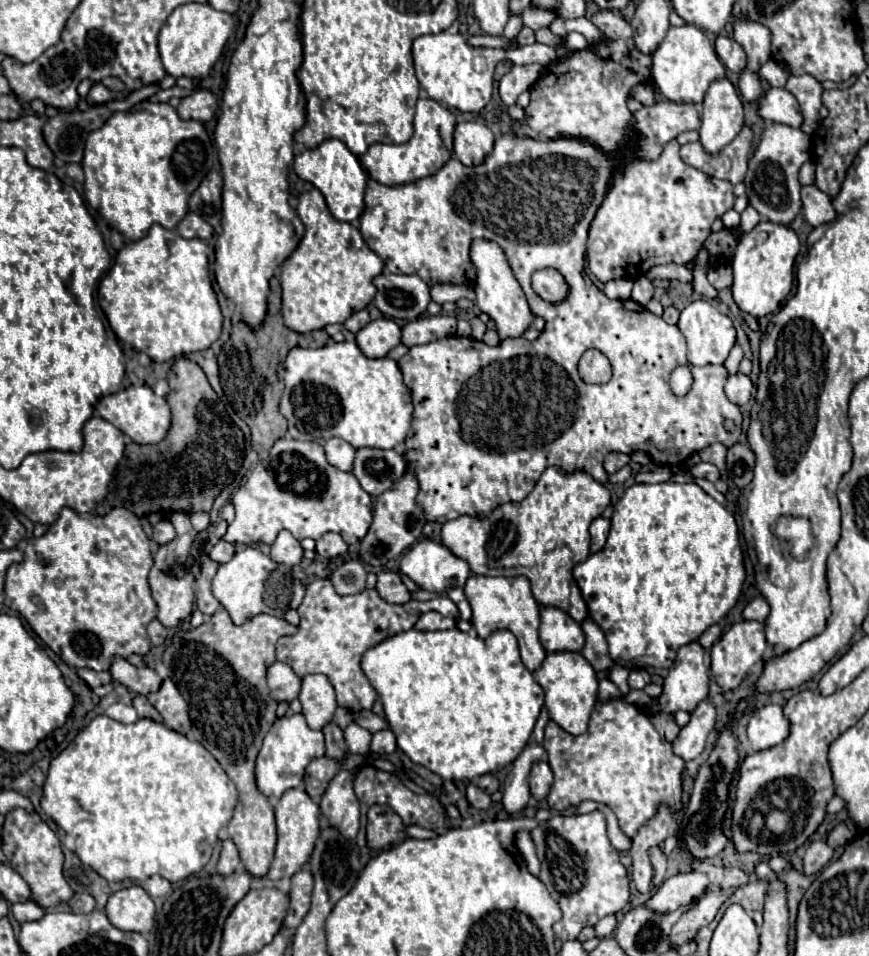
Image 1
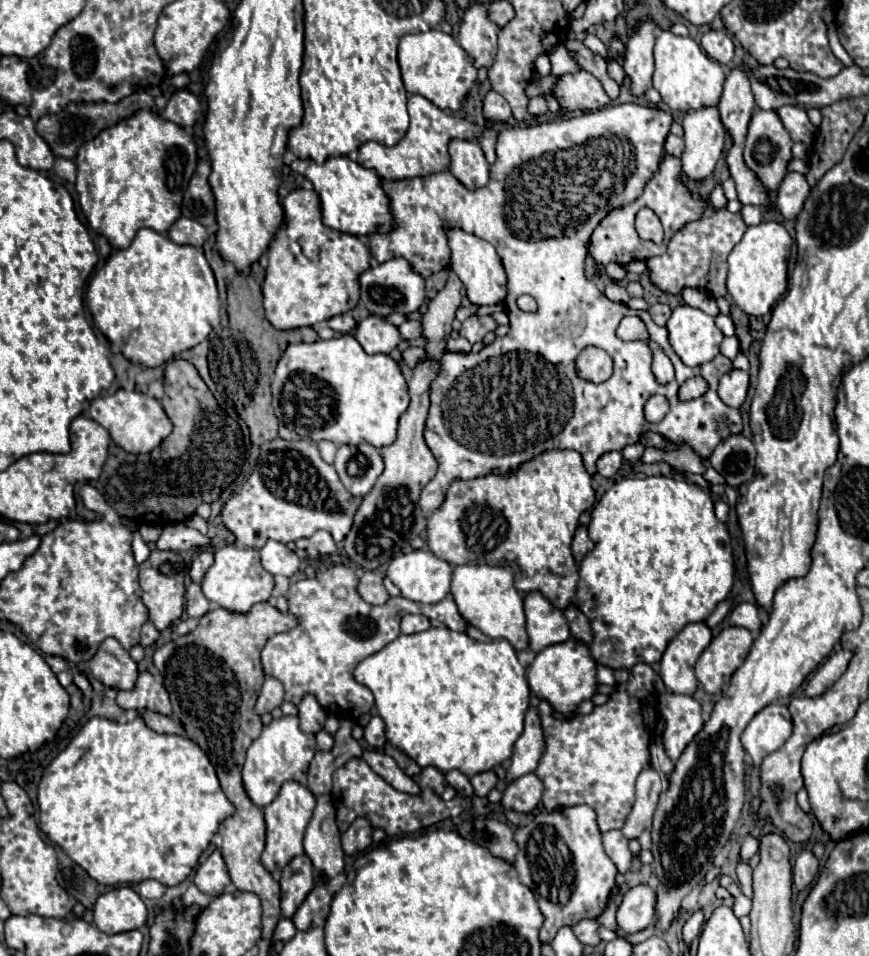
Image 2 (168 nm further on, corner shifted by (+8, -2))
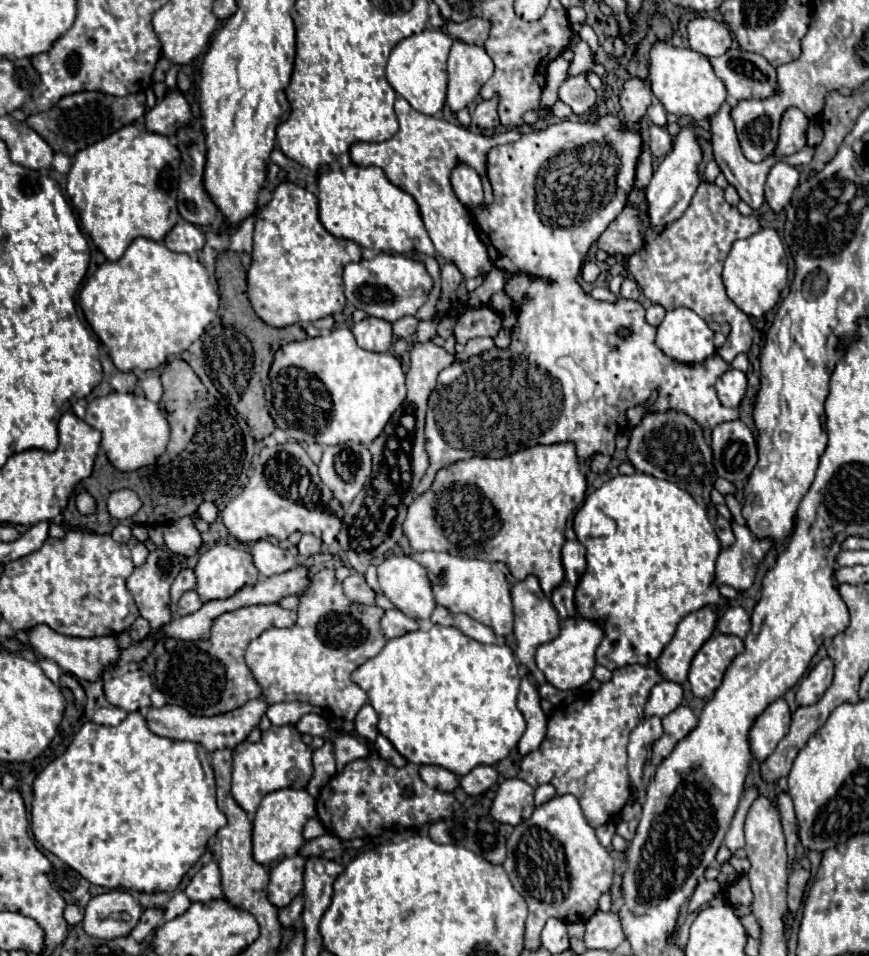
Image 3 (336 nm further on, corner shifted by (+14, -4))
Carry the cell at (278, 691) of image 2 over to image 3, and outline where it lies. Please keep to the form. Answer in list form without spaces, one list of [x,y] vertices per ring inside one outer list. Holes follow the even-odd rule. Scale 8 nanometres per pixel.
[[[256,698],[256,700],[248,700],[242,708],[236,708],[234,712],[226,712],[222,716],[190,716],[190,712],[186,708],[178,708],[178,706],[162,706],[162,708],[152,708],[146,712],[146,722],[148,728],[164,738],[172,738],[172,740],[190,740],[190,742],[198,742],[202,744],[208,752],[214,750],[222,750],[222,748],[234,748],[240,742],[246,740],[246,736],[252,732],[252,728],[258,726],[260,718],[266,712],[266,702]]]

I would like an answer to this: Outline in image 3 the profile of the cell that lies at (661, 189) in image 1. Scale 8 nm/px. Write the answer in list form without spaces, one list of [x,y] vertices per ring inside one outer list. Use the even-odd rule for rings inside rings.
[[[626,206],[620,216],[602,232],[596,246],[606,250],[610,256],[614,254],[634,254],[642,248],[642,226],[636,212]]]

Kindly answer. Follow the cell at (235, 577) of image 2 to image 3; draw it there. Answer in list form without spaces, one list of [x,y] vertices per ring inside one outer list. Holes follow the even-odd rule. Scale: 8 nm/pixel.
[[[214,544],[206,552],[202,552],[194,572],[196,572],[196,592],[198,592],[202,602],[218,600],[218,598],[230,598],[242,586],[258,582],[258,570],[254,568],[254,560],[252,560],[250,552],[232,548],[228,544]]]

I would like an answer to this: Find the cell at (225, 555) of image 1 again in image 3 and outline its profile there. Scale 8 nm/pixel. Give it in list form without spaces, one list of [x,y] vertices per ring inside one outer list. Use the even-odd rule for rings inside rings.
[[[182,570],[178,576],[176,576],[176,580],[174,580],[174,584],[172,584],[172,588],[170,588],[170,610],[172,610],[172,614],[174,614],[174,608],[178,606],[178,600],[180,600],[180,596],[184,594],[184,592],[188,592],[188,590],[194,590],[194,586],[196,586],[196,576],[194,576],[194,570]]]

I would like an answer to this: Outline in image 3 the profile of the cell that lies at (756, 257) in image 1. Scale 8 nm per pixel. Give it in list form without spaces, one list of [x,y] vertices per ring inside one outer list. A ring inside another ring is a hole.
[[[764,228],[746,240],[734,242],[724,262],[722,278],[724,278],[724,286],[726,286],[730,300],[744,314],[760,318],[778,304],[782,290],[788,284],[788,266],[787,261],[784,261],[785,252],[782,240],[774,228]]]

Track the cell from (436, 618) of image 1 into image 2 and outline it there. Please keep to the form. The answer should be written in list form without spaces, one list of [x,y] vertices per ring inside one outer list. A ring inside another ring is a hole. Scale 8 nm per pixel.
[[[404,614],[402,618],[402,634],[416,634],[430,628],[430,620],[422,614]]]

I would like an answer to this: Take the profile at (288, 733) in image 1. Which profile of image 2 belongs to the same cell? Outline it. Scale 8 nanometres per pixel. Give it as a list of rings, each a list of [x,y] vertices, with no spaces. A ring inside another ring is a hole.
[[[282,716],[278,720],[272,720],[268,726],[262,728],[262,734],[252,742],[248,748],[248,756],[242,768],[242,780],[244,788],[250,796],[250,800],[264,808],[268,806],[276,794],[280,792],[280,786],[284,782],[300,782],[306,784],[306,772],[308,764],[314,758],[318,746],[314,734],[306,734],[298,728],[298,718],[296,716]]]

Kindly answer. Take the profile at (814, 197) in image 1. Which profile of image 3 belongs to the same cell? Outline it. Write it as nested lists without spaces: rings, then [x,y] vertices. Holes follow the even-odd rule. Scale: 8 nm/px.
[[[776,162],[768,172],[764,188],[766,202],[770,204],[770,208],[774,212],[782,210],[790,202],[796,186],[798,186],[798,170],[786,162]]]

